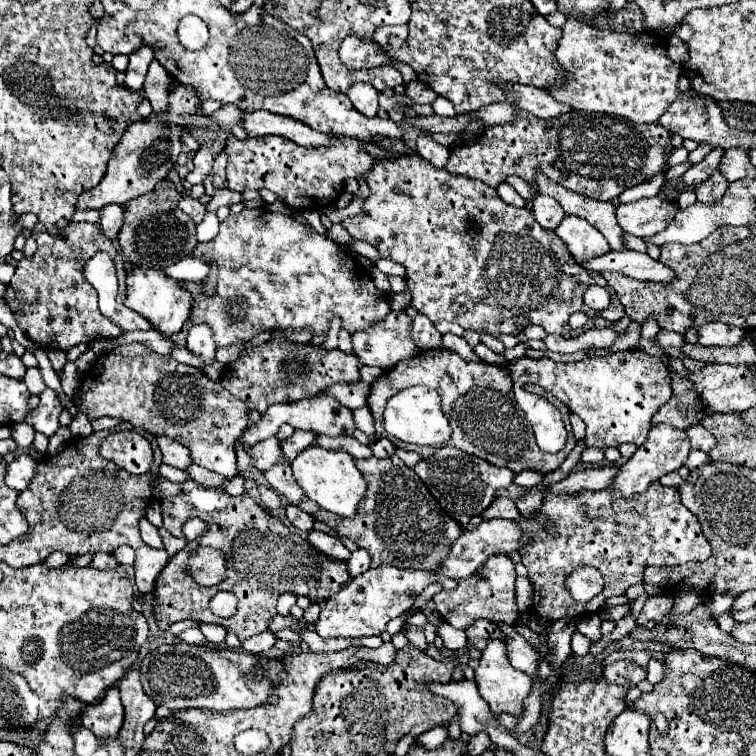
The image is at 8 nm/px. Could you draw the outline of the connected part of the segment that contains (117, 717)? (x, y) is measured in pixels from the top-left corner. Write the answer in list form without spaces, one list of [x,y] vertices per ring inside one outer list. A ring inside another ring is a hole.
[[[116,687],[108,689],[98,705],[90,705],[82,713],[82,725],[90,729],[100,741],[118,737],[122,723],[124,723],[124,707]]]

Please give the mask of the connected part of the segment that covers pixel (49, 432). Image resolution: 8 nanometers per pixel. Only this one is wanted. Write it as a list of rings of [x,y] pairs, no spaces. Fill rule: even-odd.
[[[46,387],[46,391],[40,395],[40,405],[26,417],[26,423],[32,425],[36,431],[44,433],[46,437],[52,437],[60,427],[60,413],[62,403],[56,389]]]

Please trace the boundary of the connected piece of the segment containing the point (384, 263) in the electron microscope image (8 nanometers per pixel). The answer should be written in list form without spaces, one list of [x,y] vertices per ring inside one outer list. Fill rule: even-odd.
[[[378,259],[374,265],[376,265],[376,269],[382,269],[382,273],[386,273],[386,275],[400,275],[400,277],[404,277],[404,273],[406,273],[406,269],[400,263],[394,263],[390,259]]]

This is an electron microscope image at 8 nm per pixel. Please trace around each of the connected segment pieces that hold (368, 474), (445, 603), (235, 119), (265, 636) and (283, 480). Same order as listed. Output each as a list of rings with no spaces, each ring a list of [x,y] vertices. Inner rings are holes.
[[[356,459],[358,469],[364,473],[366,483],[368,483],[368,493],[366,499],[362,501],[358,513],[354,519],[338,517],[332,513],[326,513],[320,509],[318,515],[314,515],[320,521],[326,521],[328,525],[336,527],[336,531],[348,539],[352,539],[358,547],[366,549],[372,555],[372,567],[378,565],[394,565],[394,567],[406,567],[406,569],[420,569],[420,571],[434,571],[434,567],[440,567],[442,559],[450,553],[452,543],[456,543],[458,535],[462,535],[464,527],[454,521],[450,515],[442,511],[438,501],[430,495],[428,487],[422,483],[422,479],[408,467],[396,467],[392,465],[390,459]]]
[[[492,555],[486,559],[470,579],[458,579],[456,589],[440,591],[432,599],[436,603],[436,611],[448,621],[454,629],[464,629],[474,623],[474,619],[488,619],[494,623],[512,625],[518,619],[518,603],[516,603],[516,571],[514,561],[508,555]]]
[[[224,105],[216,113],[212,113],[212,119],[218,125],[228,125],[230,127],[230,125],[242,125],[242,115],[244,115],[244,111],[238,111],[238,107]]]
[[[264,631],[262,635],[254,635],[254,637],[250,637],[250,639],[244,639],[242,641],[242,649],[246,651],[246,653],[264,653],[264,651],[268,651],[272,645],[276,643],[276,637],[274,637],[274,633],[272,631]]]
[[[284,461],[282,465],[266,471],[264,475],[266,475],[268,483],[272,485],[272,489],[274,489],[276,493],[284,495],[290,505],[300,505],[300,501],[306,499],[304,491],[298,487],[298,483],[294,483],[294,475],[292,475],[292,471],[290,471],[290,463]]]

